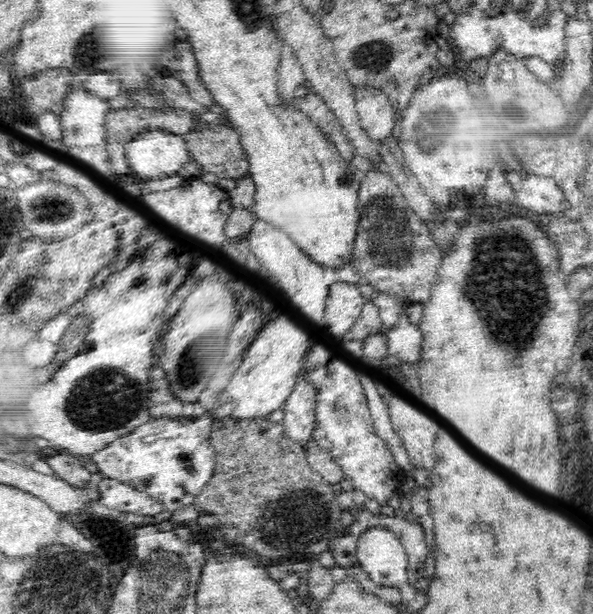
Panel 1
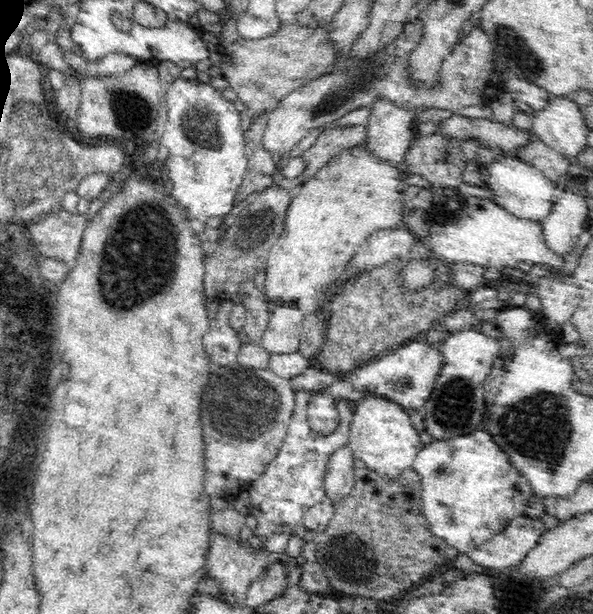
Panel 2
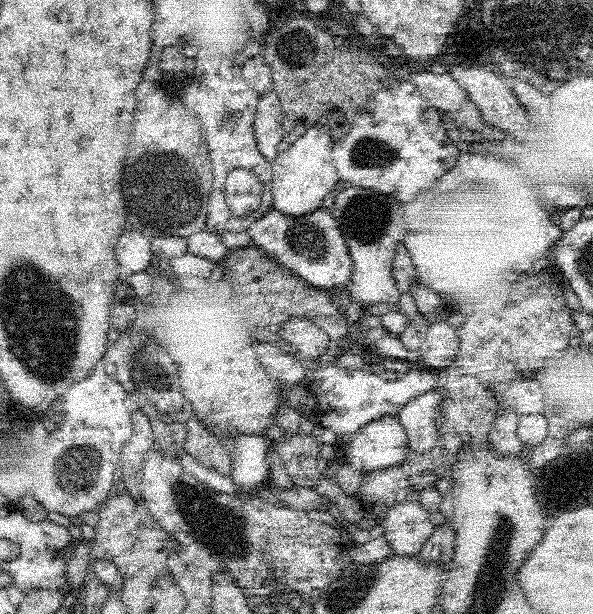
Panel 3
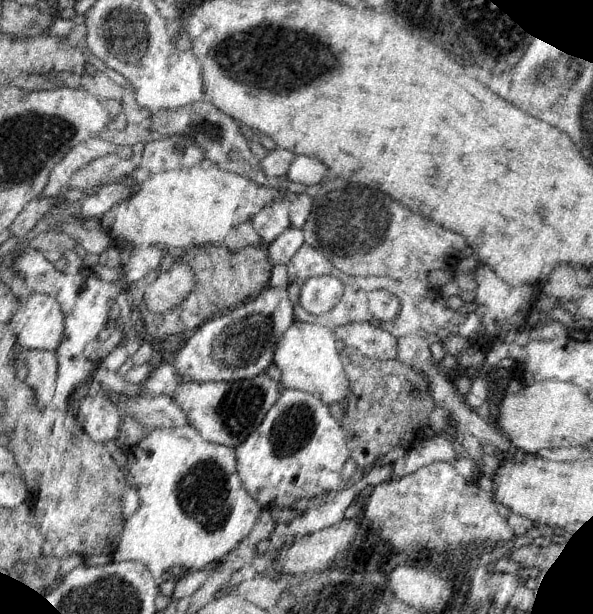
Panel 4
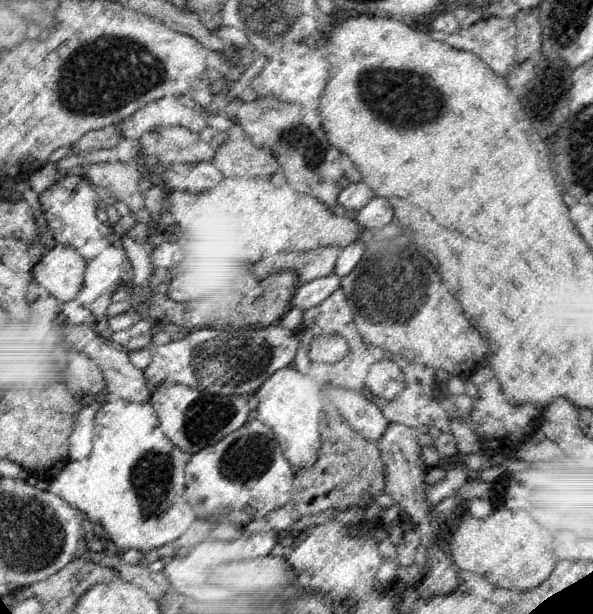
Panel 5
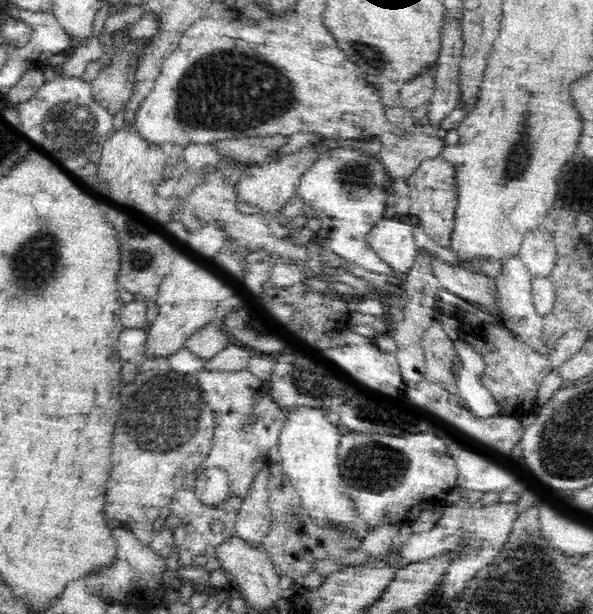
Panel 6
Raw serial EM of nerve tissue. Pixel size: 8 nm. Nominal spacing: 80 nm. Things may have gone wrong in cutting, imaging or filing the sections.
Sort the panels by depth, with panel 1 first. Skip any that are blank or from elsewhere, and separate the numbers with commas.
1, 2, 3, 4, 5, 6

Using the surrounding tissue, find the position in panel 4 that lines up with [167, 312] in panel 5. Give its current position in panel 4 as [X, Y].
[161, 320]

